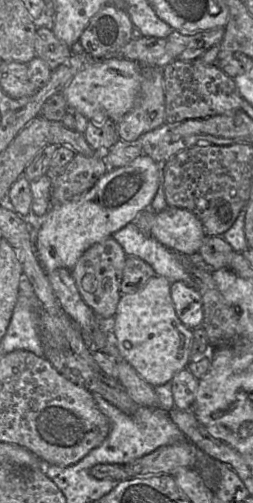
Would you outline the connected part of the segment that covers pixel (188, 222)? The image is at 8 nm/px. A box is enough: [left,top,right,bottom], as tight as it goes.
[150,206,206,255]

